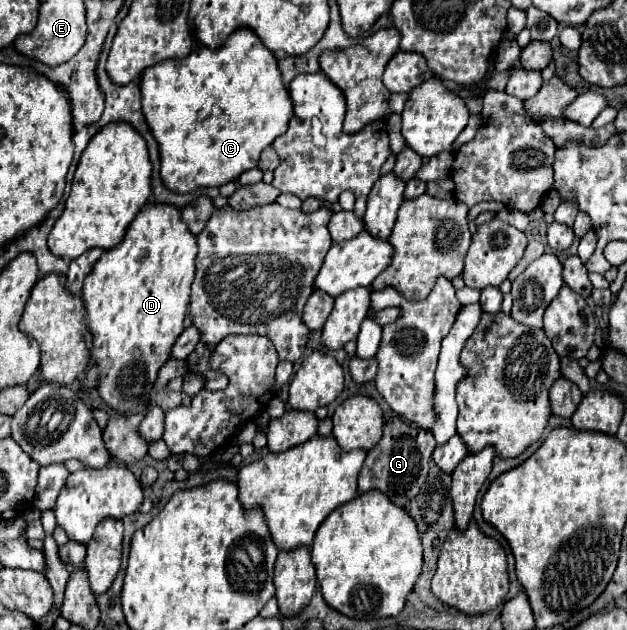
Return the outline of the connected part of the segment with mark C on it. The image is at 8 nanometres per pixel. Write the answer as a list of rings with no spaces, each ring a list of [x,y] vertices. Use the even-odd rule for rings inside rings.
[[[236,30],[224,42],[224,48],[216,52],[196,46],[184,60],[166,60],[146,68],[140,90],[146,124],[160,148],[162,182],[168,190],[178,194],[196,188],[218,188],[236,180],[242,172],[256,168],[262,150],[286,132],[288,120],[292,118],[292,100],[280,80],[276,58],[256,40],[256,34],[248,30]]]

